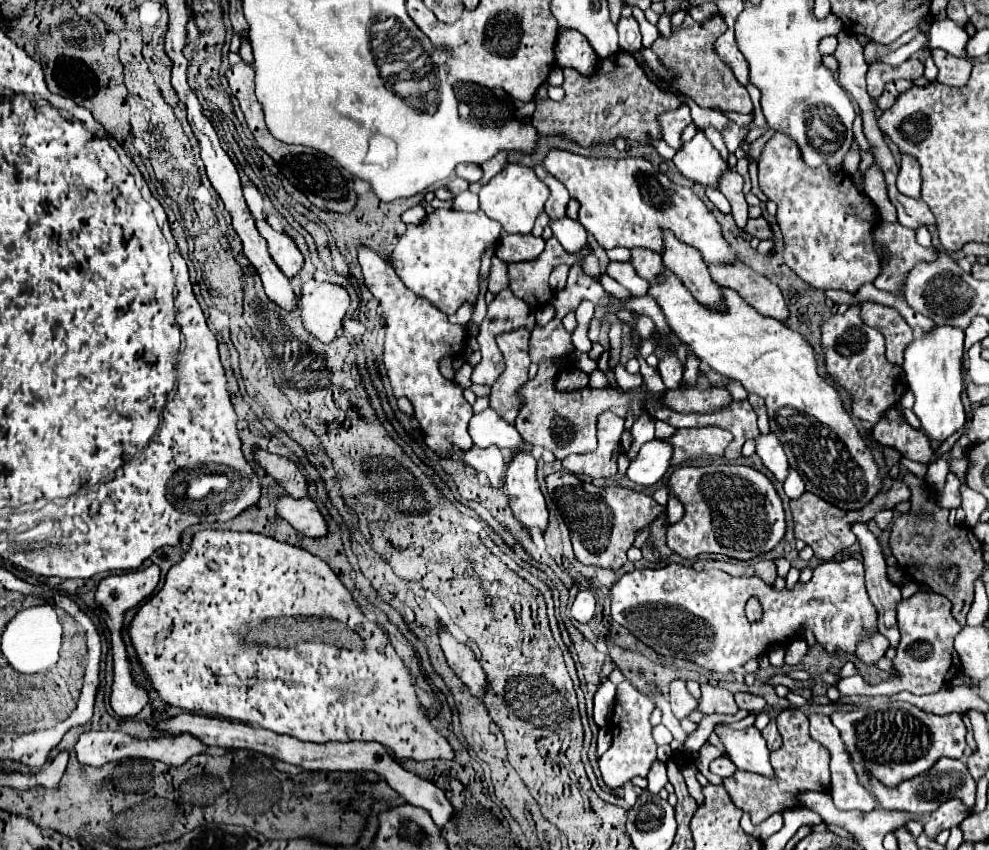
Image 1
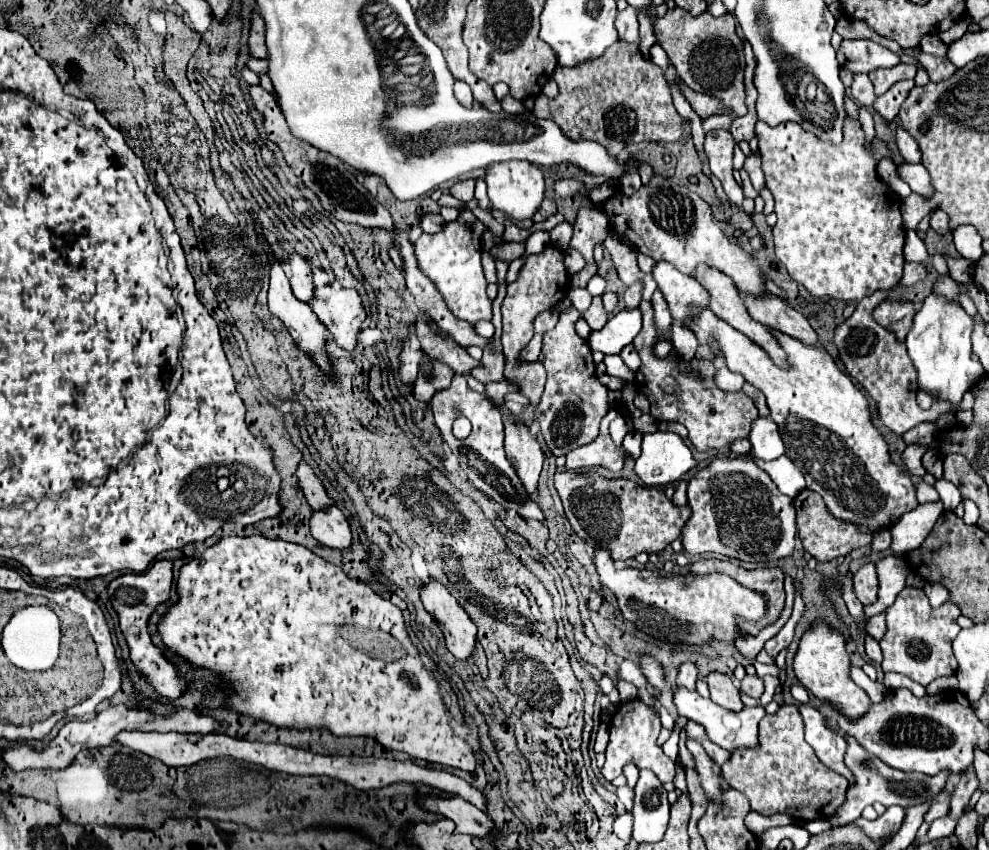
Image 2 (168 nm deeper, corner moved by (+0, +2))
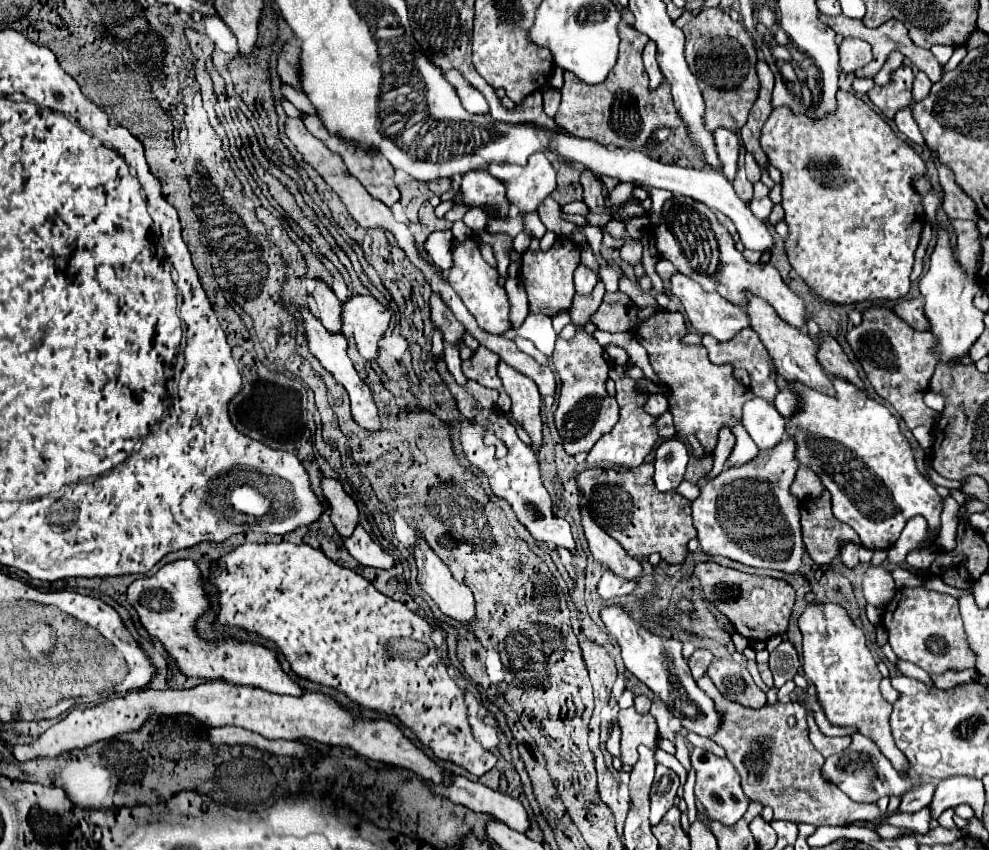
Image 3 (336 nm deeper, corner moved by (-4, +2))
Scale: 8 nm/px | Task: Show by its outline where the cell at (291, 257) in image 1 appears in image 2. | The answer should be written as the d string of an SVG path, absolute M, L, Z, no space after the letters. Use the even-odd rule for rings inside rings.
M289 255L287 259L287 269L289 269L289 281L293 287L293 293L297 299L301 299L303 303L311 303L313 301L313 293L315 293L315 285L313 285L313 273L309 263L301 257L301 255Z

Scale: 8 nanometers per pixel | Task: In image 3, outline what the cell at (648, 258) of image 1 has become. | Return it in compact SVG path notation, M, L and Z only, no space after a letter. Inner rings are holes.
M679 271L671 277L669 289L681 301L691 327L697 329L697 333L701 333L701 335L709 333L709 335L713 335L713 337L717 337L721 341L727 341L737 331L741 331L743 327L749 327L749 319L747 319L745 311L739 305L733 305L731 301L723 299L719 293L707 293L707 291L703 291L695 281L687 279L687 275L683 275Z

